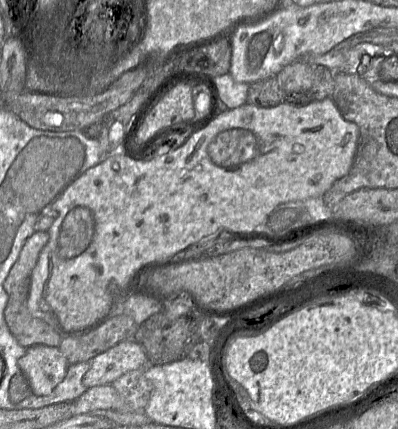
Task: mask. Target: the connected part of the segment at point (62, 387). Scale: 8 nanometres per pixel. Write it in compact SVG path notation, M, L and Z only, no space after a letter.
M90 362L70 364L65 378L56 386L51 394L47 396L31 394L18 403L16 409L38 409L58 403L73 402L87 390L84 386L83 378L89 368Z

